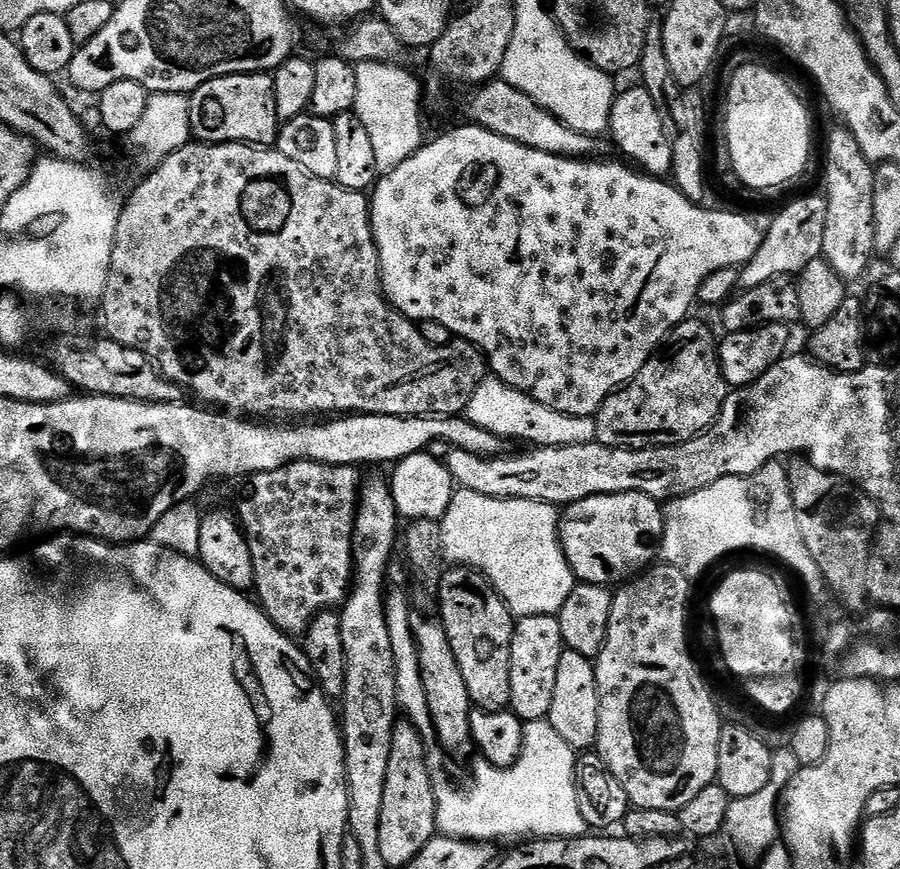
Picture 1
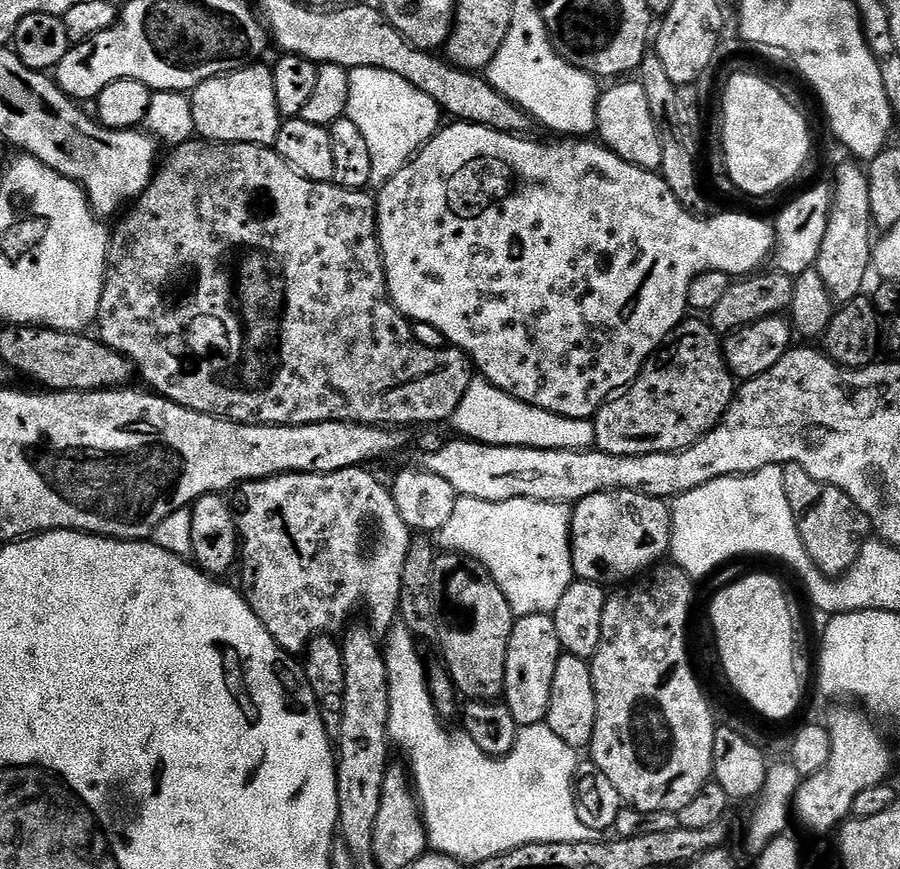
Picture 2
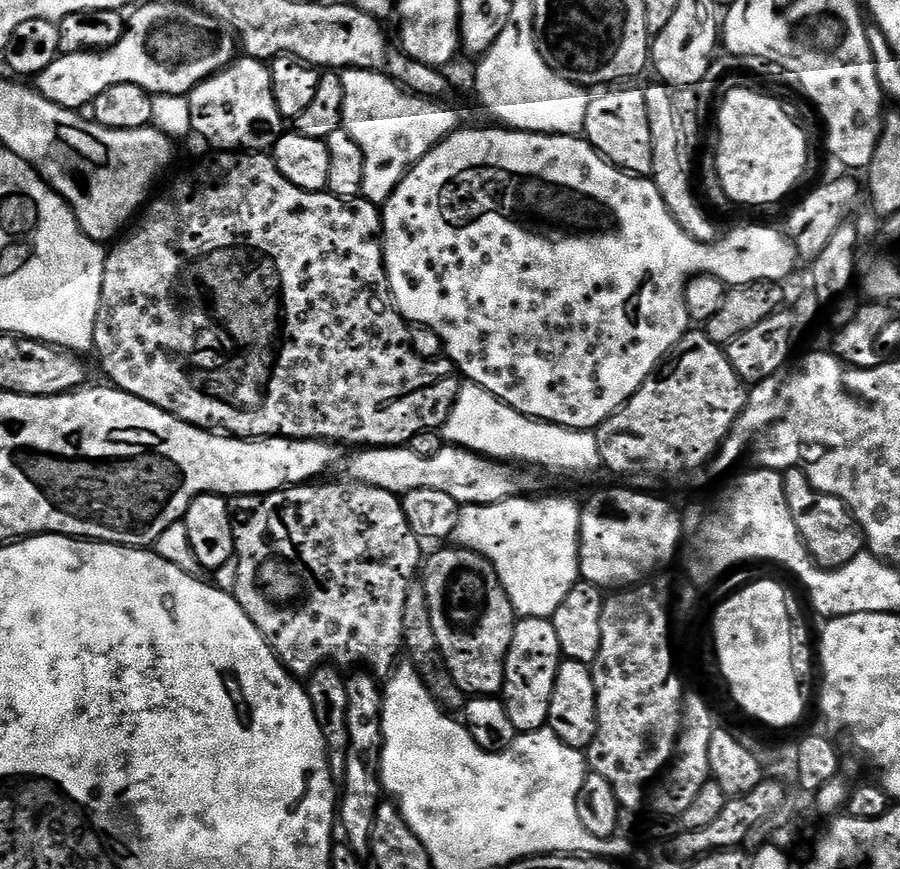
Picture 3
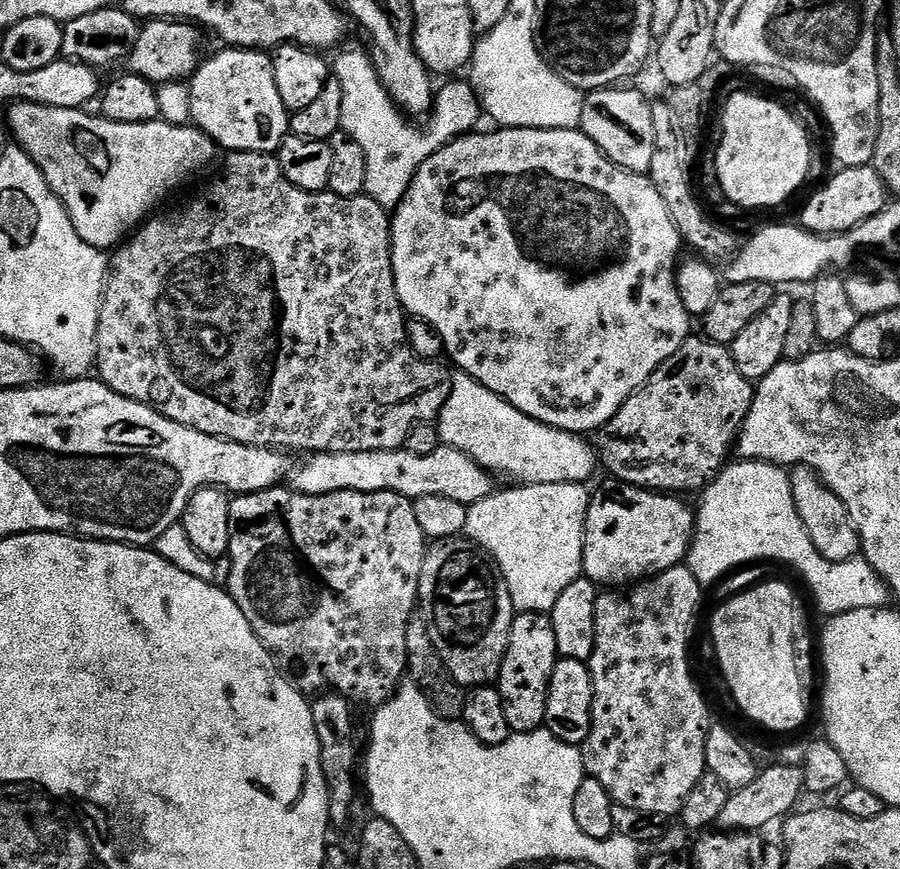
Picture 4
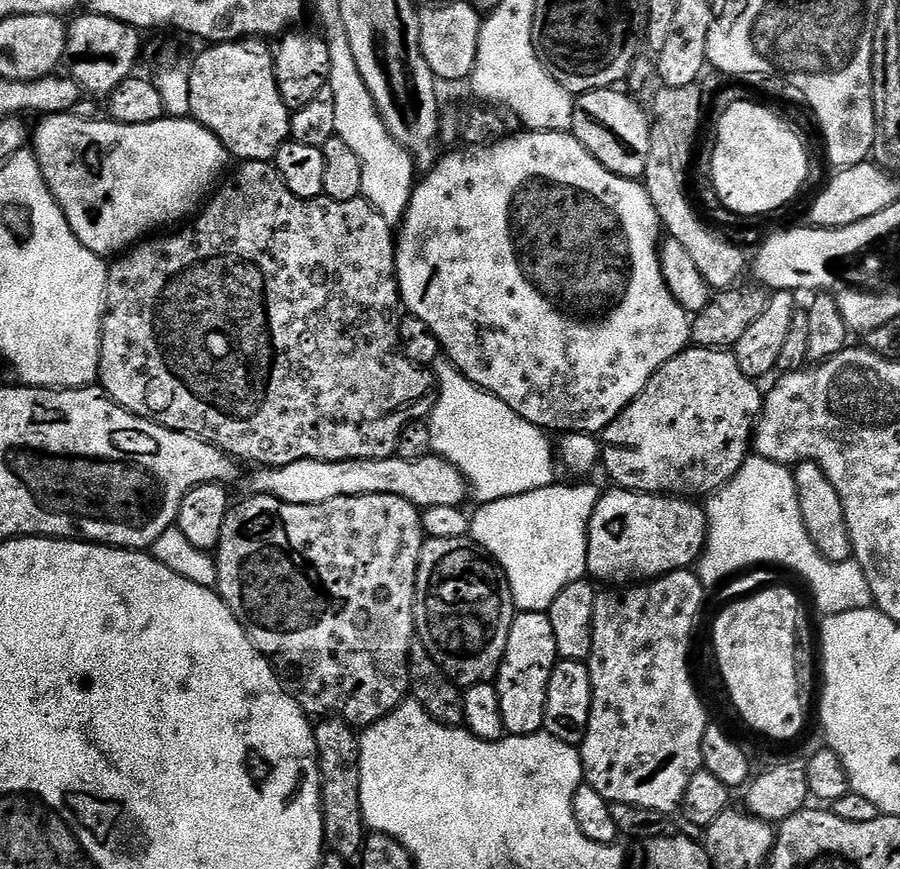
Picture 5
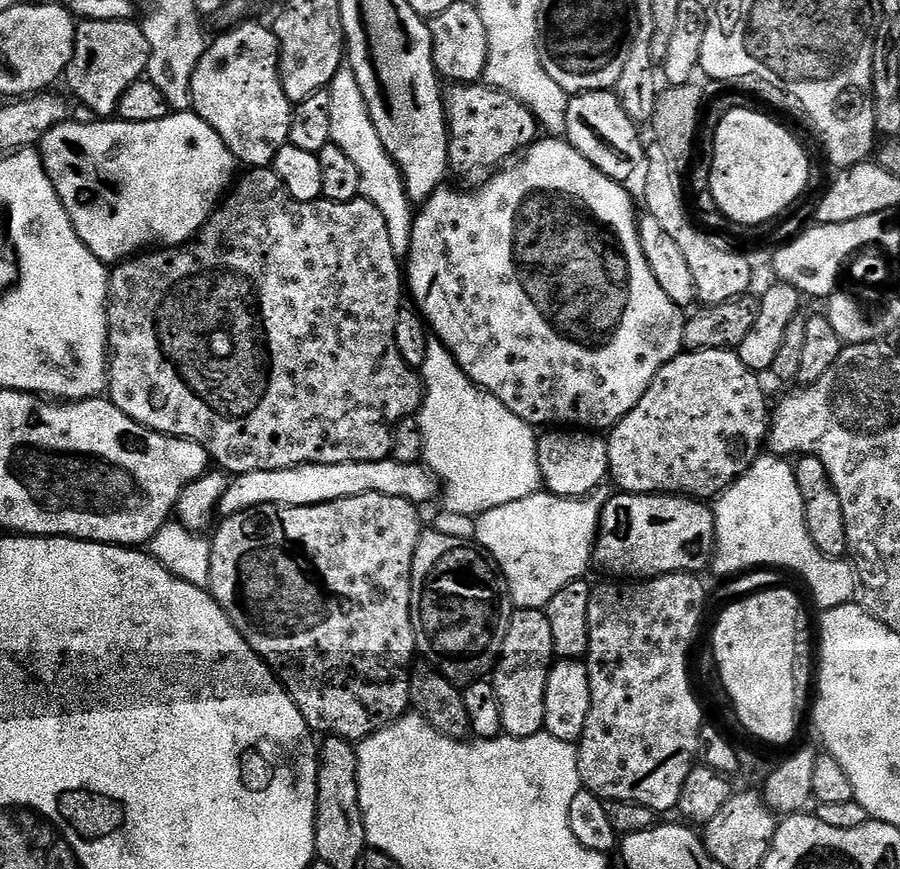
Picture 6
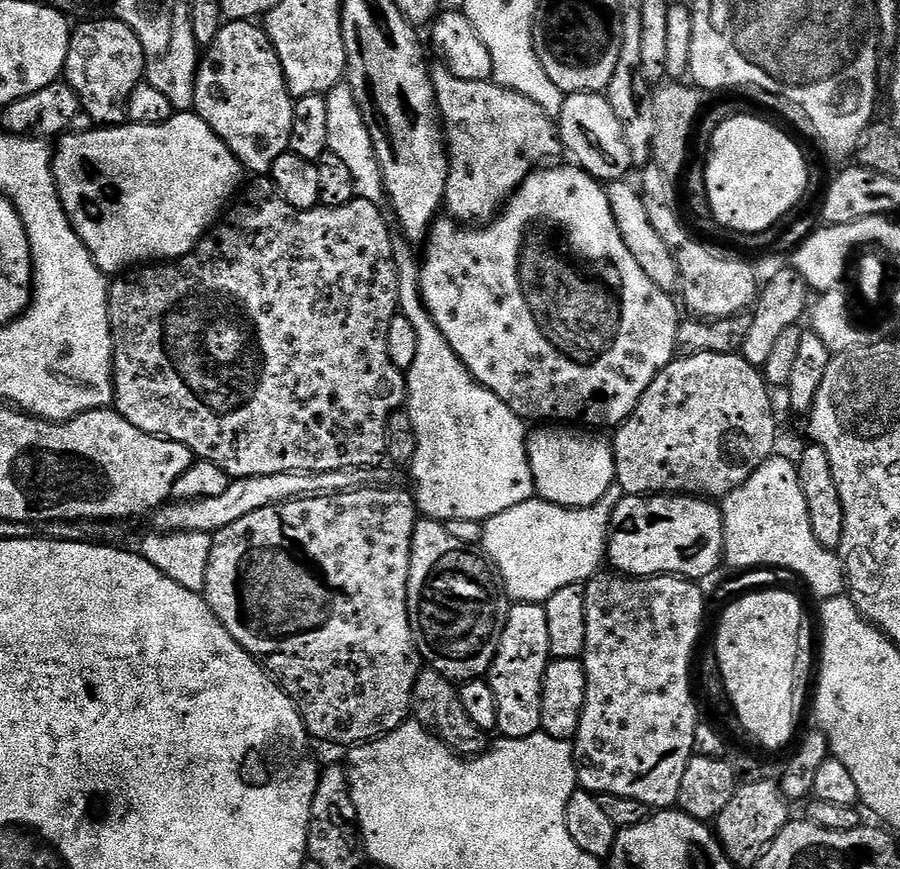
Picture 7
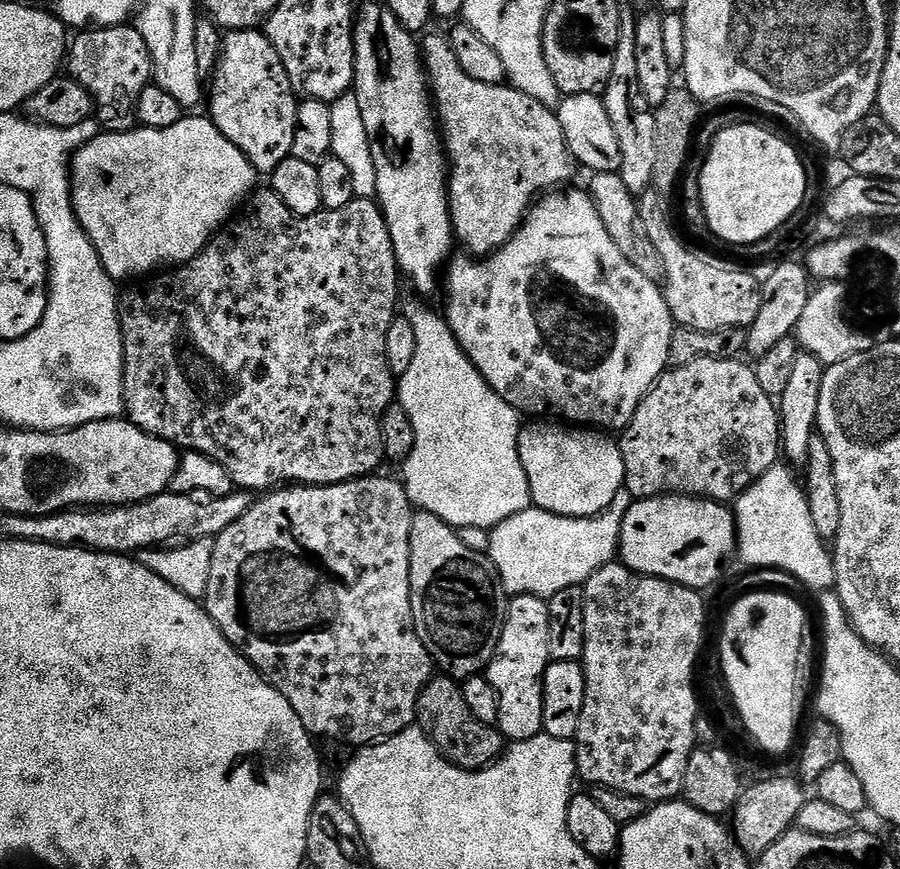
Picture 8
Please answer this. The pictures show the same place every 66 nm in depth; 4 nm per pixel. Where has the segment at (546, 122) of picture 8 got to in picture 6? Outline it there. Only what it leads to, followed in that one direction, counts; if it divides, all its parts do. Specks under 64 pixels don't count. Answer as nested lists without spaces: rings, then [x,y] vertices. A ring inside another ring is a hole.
[[[480,82],[452,86],[449,89],[446,92],[448,162],[451,175],[453,177],[456,175],[461,180],[459,181],[461,185],[483,184],[497,169],[507,165],[536,143],[538,139],[536,116],[510,93],[489,88]]]

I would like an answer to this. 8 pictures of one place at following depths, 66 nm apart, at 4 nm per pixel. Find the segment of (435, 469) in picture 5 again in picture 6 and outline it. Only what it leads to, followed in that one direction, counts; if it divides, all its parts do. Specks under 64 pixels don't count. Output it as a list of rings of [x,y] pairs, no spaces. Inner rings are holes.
[[[394,459],[378,462],[342,462],[341,464],[299,464],[286,470],[254,470],[241,476],[233,475],[228,482],[226,494],[220,499],[221,517],[233,516],[258,506],[276,504],[278,506],[314,506],[334,502],[338,498],[354,498],[358,494],[390,494],[390,498],[406,498],[417,506],[425,506],[438,496],[438,481],[423,463],[407,464]]]

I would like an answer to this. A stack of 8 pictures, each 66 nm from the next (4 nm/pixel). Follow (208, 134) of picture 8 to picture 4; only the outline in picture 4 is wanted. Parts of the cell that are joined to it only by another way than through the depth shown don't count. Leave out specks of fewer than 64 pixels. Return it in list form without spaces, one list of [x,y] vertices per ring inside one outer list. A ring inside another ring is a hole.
[[[17,102],[7,109],[6,115],[8,115],[8,124],[12,127],[10,132],[14,137],[15,143],[23,148],[28,157],[36,163],[38,170],[42,170],[50,190],[64,204],[64,209],[68,211],[70,222],[74,222],[74,230],[78,230],[82,242],[86,242],[90,246],[101,250],[115,249],[125,237],[135,232],[144,223],[146,218],[153,215],[154,209],[152,207],[163,196],[168,196],[175,188],[182,187],[195,172],[202,171],[215,158],[216,152],[218,153],[218,145],[206,133],[201,132],[199,128],[182,124],[170,124],[163,118],[151,120],[145,124],[123,124],[122,122],[106,120],[103,116],[98,118],[87,117],[84,111],[79,108],[55,108],[54,106],[42,106],[34,102]]]

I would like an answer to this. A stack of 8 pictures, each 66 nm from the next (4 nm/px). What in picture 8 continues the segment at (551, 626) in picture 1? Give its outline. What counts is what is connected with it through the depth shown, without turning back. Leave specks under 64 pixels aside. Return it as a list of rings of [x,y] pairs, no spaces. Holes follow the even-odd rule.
[[[527,594],[513,595],[506,604],[496,657],[486,669],[490,686],[498,694],[498,727],[505,741],[529,740],[543,733],[544,675],[551,660],[548,600]]]

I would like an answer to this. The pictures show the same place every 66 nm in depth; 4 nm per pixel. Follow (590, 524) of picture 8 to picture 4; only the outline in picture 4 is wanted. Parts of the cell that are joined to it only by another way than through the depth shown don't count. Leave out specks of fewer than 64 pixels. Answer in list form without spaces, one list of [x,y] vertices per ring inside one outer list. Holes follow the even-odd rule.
[[[525,484],[512,486],[505,492],[493,491],[491,496],[468,505],[464,532],[467,539],[480,545],[496,559],[500,573],[508,584],[512,605],[517,613],[551,613],[554,602],[570,582],[581,579],[584,570],[584,527],[590,492],[584,484]]]

